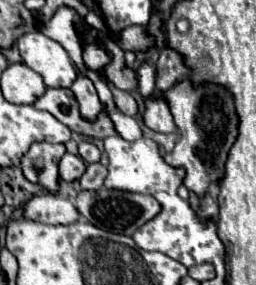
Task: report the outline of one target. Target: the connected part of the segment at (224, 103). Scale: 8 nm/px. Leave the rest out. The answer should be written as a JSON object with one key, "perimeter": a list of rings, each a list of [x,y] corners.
{"perimeter":[[[188,76],[178,80],[170,90],[160,92],[160,98],[168,102],[168,108],[174,116],[176,128],[178,128],[178,142],[170,154],[164,156],[164,160],[170,166],[182,166],[186,170],[182,198],[188,200],[188,190],[196,192],[200,198],[210,190],[210,184],[218,186],[220,178],[224,178],[224,166],[228,160],[228,154],[238,138],[238,124],[240,118],[236,114],[234,98],[228,94],[228,88],[216,86],[216,84],[194,84]]]}

